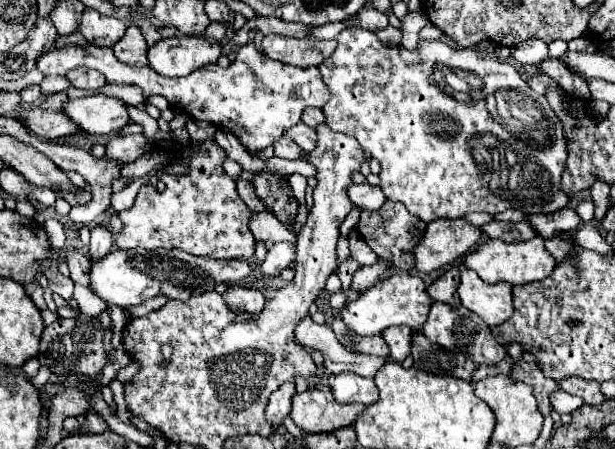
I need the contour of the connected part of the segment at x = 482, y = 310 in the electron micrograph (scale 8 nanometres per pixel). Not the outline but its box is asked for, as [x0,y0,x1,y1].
[457,267,513,327]

